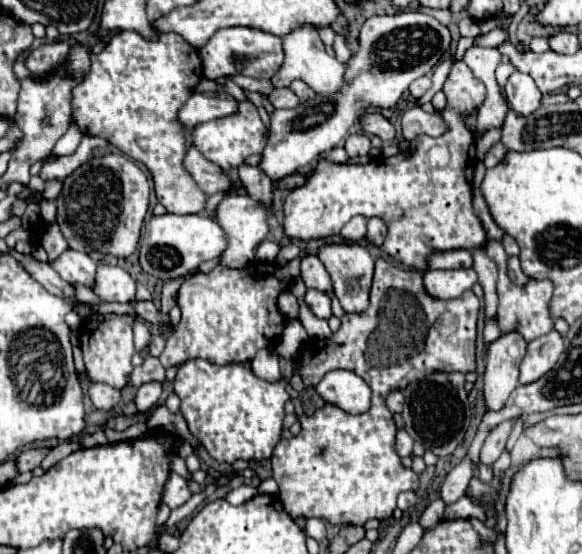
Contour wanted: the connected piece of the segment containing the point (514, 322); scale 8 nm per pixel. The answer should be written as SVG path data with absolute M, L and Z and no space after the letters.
M490 239L486 243L486 255L498 265L498 317L500 317L500 329L520 329L520 335L526 341L532 341L536 337L542 337L554 329L554 319L550 315L550 299L552 299L552 283L548 279L538 281L530 279L526 285L512 285L508 273L504 271L504 257L506 251L502 247L502 241Z

